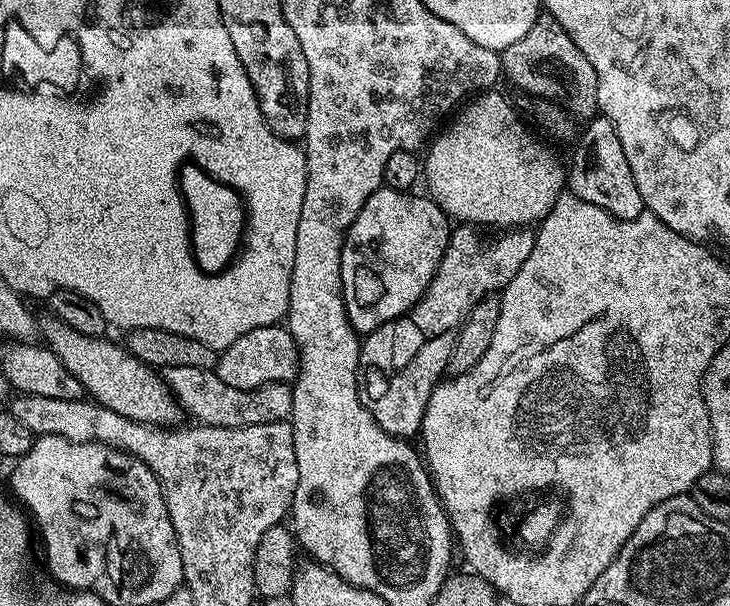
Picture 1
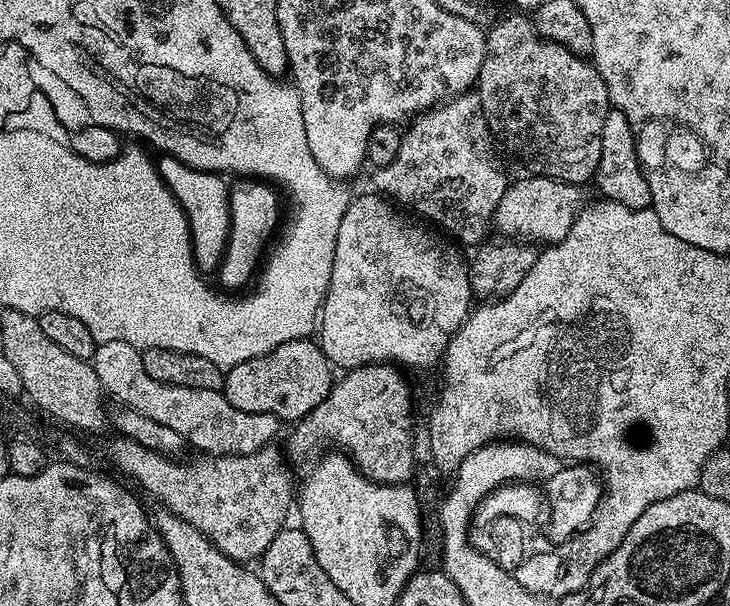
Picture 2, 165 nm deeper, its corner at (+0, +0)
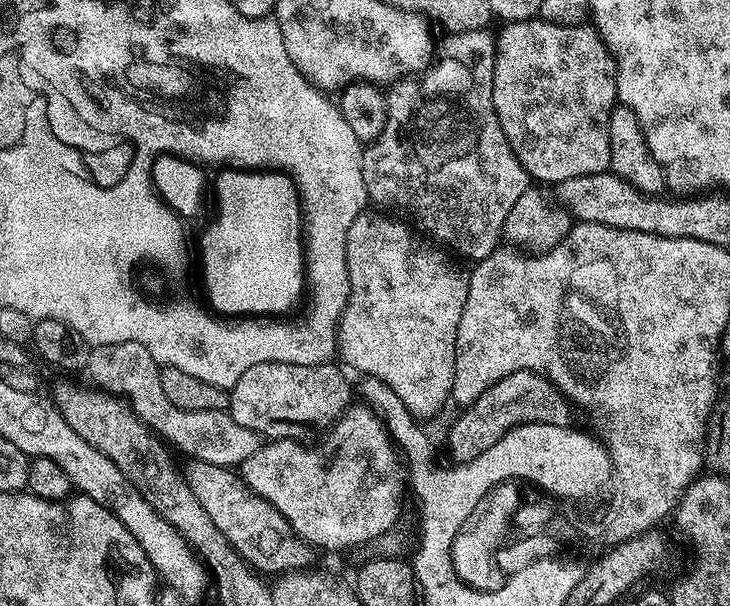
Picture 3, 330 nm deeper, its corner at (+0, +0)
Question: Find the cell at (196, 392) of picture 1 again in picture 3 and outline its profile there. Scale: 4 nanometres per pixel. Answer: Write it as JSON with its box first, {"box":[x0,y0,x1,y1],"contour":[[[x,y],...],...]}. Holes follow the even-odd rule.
{"box":[86,342,261,468],"contour":[[[114,342],[93,347],[86,376],[93,380],[89,381],[97,389],[123,398],[149,430],[177,453],[185,452],[185,457],[232,468],[239,466],[243,460],[250,458],[250,454],[254,454],[254,450],[260,448],[261,437],[254,430],[246,430],[246,426],[238,426],[238,422],[234,422],[226,410],[182,410],[174,406],[174,402],[162,394],[160,369],[161,365],[157,364],[146,346],[138,346],[138,342]]]}

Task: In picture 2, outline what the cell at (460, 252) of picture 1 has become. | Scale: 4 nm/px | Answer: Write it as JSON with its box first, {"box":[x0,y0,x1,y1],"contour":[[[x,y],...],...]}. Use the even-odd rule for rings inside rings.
{"box":[494,174,585,246],"contour":[[[528,174],[525,177],[525,180],[513,179],[506,194],[502,194],[502,202],[498,202],[494,217],[495,231],[497,228],[500,231],[497,233],[508,238],[519,238],[525,242],[539,242],[544,246],[556,244],[562,238],[566,238],[581,208],[585,207],[585,189],[579,184],[553,180],[551,176]]]}

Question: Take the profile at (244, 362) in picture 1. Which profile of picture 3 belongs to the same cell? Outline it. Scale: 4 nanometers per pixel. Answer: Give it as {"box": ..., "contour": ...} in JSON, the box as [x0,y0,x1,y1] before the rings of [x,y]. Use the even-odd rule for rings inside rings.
{"box":[226,362,353,441],"contour":[[[262,362],[258,366],[250,366],[250,370],[246,370],[246,374],[242,374],[228,392],[226,411],[238,426],[254,430],[261,438],[303,441],[308,438],[304,436],[319,428],[331,429],[353,403],[352,388],[344,377],[345,369],[334,365],[332,362],[314,366]]]}

